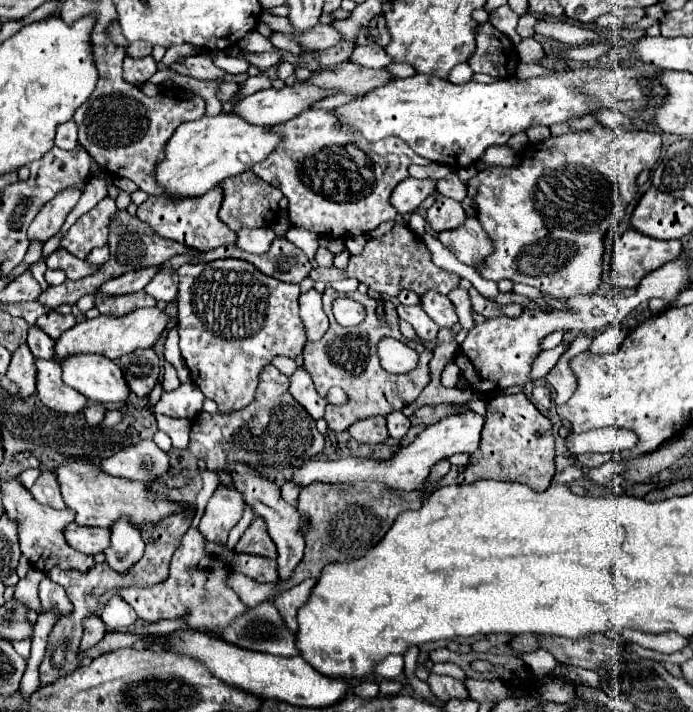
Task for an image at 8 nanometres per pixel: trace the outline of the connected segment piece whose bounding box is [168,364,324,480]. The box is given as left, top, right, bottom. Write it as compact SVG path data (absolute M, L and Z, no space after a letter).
M268 364L268 366L264 366L264 370L258 376L256 396L246 408L228 412L228 414L216 412L214 416L208 412L200 412L192 422L190 448L188 448L190 454L188 454L188 450L172 448L172 450L168 450L168 456L170 456L170 468L178 468L178 472L198 472L198 468L196 468L198 460L204 460L212 472L216 472L216 468L220 468L220 466L228 468L230 464L246 462L252 468L266 472L266 476L270 476L270 480L286 480L286 476L290 476L290 472L294 472L294 468L298 468L298 464L314 458L322 448L324 448L324 436L316 430L316 420L290 396L288 376L284 376L278 368Z

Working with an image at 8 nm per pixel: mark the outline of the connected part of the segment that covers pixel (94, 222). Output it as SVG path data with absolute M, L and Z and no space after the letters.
M104 198L98 206L78 218L78 222L60 238L60 246L76 258L86 258L92 248L106 246L108 226L116 216L118 208L114 198Z

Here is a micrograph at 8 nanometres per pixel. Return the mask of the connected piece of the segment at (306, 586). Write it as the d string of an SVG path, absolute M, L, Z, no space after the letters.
M310 578L310 580L304 580L304 582L300 582L298 586L286 590L286 592L282 592L282 594L278 594L278 596L274 598L276 608L282 612L282 618L286 620L286 626L288 626L292 632L298 630L296 612L298 612L300 606L304 606L304 604L308 602L314 586L316 586L316 580Z

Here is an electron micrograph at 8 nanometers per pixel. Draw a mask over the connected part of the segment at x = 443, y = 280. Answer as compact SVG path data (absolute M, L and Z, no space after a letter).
M398 222L394 224L394 228L388 234L384 234L380 238L370 238L360 254L350 256L348 268L343 270L334 266L314 268L310 272L310 278L314 282L320 280L324 284L344 278L356 278L358 282L366 284L368 288L372 288L372 290L376 290L376 292L380 292L384 296L390 296L390 298L396 298L402 290L412 290L412 292L416 292L420 296L426 294L428 290L436 290L436 292L448 294L454 288L458 288L458 284L460 284L460 276L438 268L430 260L430 252L422 244L422 238L418 234L414 234L408 226L398 224Z

